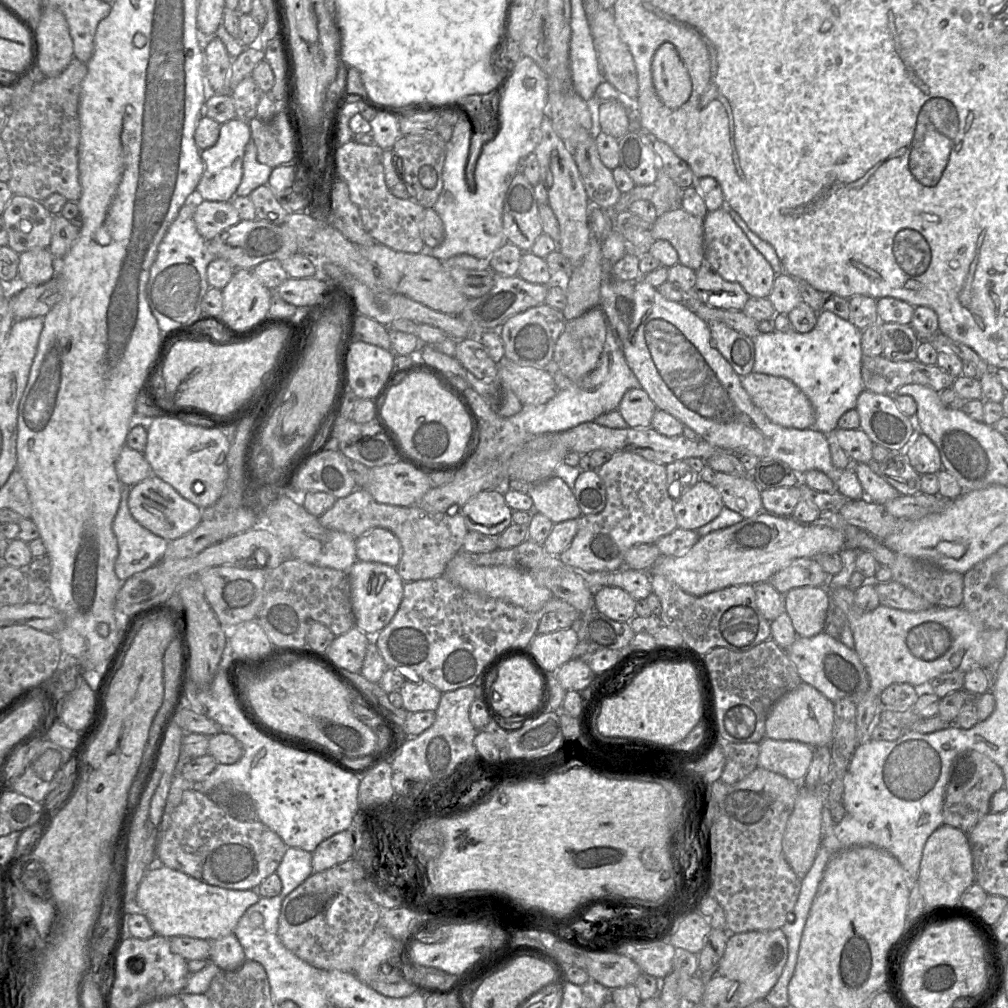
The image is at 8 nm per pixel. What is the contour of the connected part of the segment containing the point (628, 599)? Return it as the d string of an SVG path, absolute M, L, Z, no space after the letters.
M603 586L594 590L594 608L618 622L630 622L635 616L636 600L625 590Z

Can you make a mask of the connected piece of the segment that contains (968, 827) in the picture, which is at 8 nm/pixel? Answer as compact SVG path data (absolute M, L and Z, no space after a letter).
M967 751L959 754L952 763L943 803L943 824L968 834L976 824L990 813L992 796L1004 787L1002 769L988 756Z

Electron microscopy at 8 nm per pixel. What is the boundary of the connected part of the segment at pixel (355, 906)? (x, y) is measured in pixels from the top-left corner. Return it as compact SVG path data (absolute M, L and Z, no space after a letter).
M354 859L316 872L286 896L278 923L278 936L286 949L301 960L323 970L352 972L358 950L378 925L383 909L365 893L366 871Z

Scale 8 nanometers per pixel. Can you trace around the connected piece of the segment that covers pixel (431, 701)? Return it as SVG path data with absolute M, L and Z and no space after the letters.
M406 680L399 690L403 708L408 712L436 711L442 692L428 682Z

